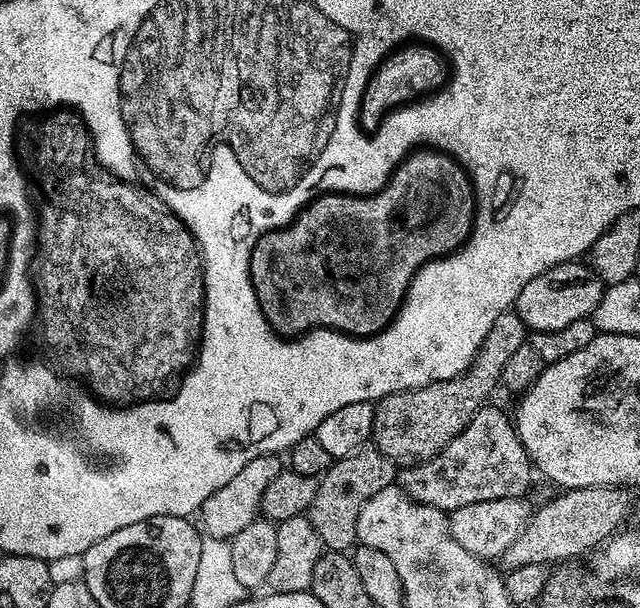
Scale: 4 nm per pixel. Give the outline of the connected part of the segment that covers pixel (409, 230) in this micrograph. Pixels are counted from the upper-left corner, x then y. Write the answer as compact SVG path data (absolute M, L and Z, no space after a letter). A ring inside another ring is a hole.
M438 150L412 151L378 192L348 195L344 220L331 217L335 212L331 200L312 200L291 223L259 236L251 251L260 305L272 321L287 324L291 334L312 327L311 296L315 296L319 276L311 276L311 272L319 272L323 264L323 276L327 276L323 298L329 305L323 320L327 320L327 328L349 330L350 335L360 338L376 336L395 320L416 274L430 260L442 260L459 251L475 225L475 185L459 161ZM342 224L347 227L351 249L331 248L326 257L329 262L325 262L318 236L331 227L332 234L339 236Z

